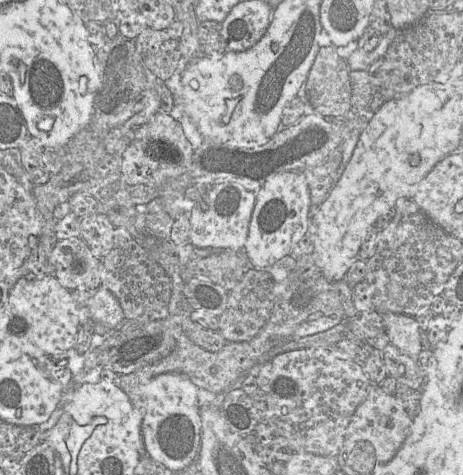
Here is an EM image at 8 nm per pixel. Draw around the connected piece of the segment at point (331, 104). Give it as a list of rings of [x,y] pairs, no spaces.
[[[334,46],[320,47],[303,93],[312,108],[321,115],[343,116],[349,112],[350,70]]]

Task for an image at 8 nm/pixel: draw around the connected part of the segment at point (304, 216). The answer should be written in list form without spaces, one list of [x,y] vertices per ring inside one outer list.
[[[283,172],[269,178],[256,192],[243,253],[253,268],[266,269],[290,254],[309,227],[310,190],[302,172]]]

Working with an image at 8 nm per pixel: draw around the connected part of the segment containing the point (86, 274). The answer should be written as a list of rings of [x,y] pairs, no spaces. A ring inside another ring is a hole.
[[[81,238],[58,240],[51,252],[53,275],[66,289],[98,289],[101,286],[101,259],[92,255]]]

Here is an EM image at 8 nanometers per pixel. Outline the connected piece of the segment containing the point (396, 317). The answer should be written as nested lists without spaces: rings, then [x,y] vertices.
[[[381,314],[390,344],[414,359],[422,350],[420,327],[415,317],[405,314]]]

